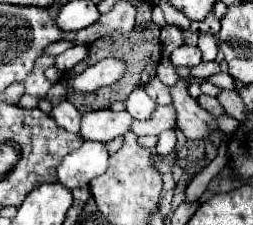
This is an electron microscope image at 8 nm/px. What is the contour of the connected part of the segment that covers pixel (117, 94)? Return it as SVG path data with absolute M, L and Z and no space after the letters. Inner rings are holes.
M136 26L132 30L132 34L126 34L126 36L110 36L110 38L100 38L96 42L92 42L90 46L90 54L88 54L88 66L90 64L96 64L104 58L118 58L118 60L124 60L124 62L132 62L132 64L126 64L126 72L124 76L112 84L112 86L106 86L106 88L100 88L96 92L70 92L68 94L68 102L72 102L80 112L88 112L88 110L98 110L98 108L110 108L112 102L116 100L124 100L128 98L130 90L134 86L144 86L148 80L152 80L156 76L156 66L162 58L162 44L160 44L160 28L158 26L150 26L148 30L140 30L140 26Z

